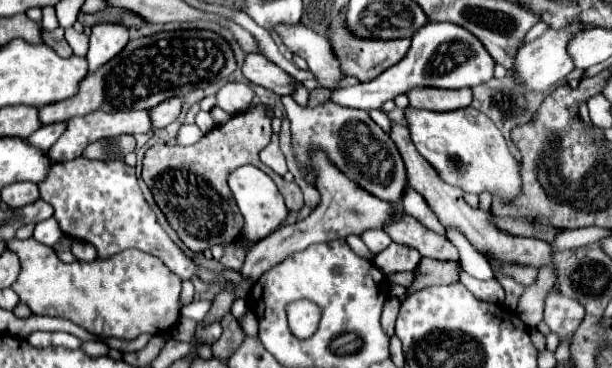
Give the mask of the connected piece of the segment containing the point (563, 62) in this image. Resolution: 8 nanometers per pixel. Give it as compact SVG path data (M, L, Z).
M568 23L562 29L552 29L548 27L538 39L526 43L516 57L516 67L514 67L514 77L518 83L526 85L526 89L534 89L534 91L546 91L550 85L554 85L560 79L566 79L566 75L574 69L574 61L568 53L568 43L576 33L588 31L596 25L588 25L588 23Z

